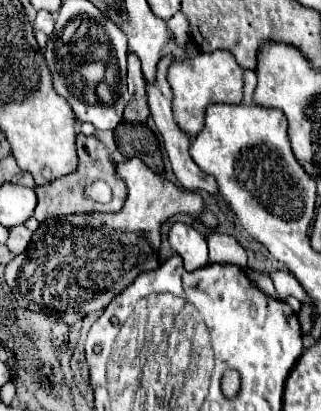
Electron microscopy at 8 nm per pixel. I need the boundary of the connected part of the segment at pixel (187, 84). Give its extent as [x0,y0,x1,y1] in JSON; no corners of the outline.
[167,51,243,139]

